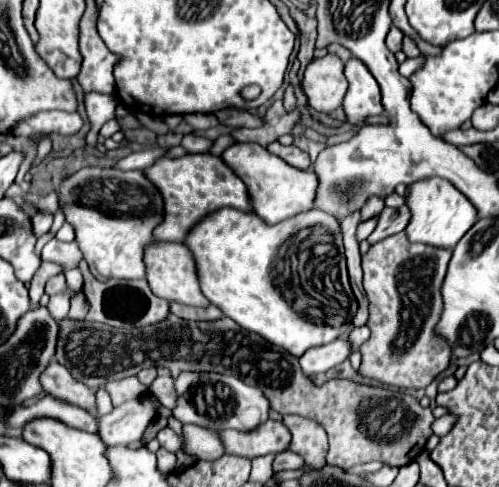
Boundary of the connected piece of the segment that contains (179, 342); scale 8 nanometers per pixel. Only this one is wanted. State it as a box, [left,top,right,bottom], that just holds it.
[57,315,433,469]

